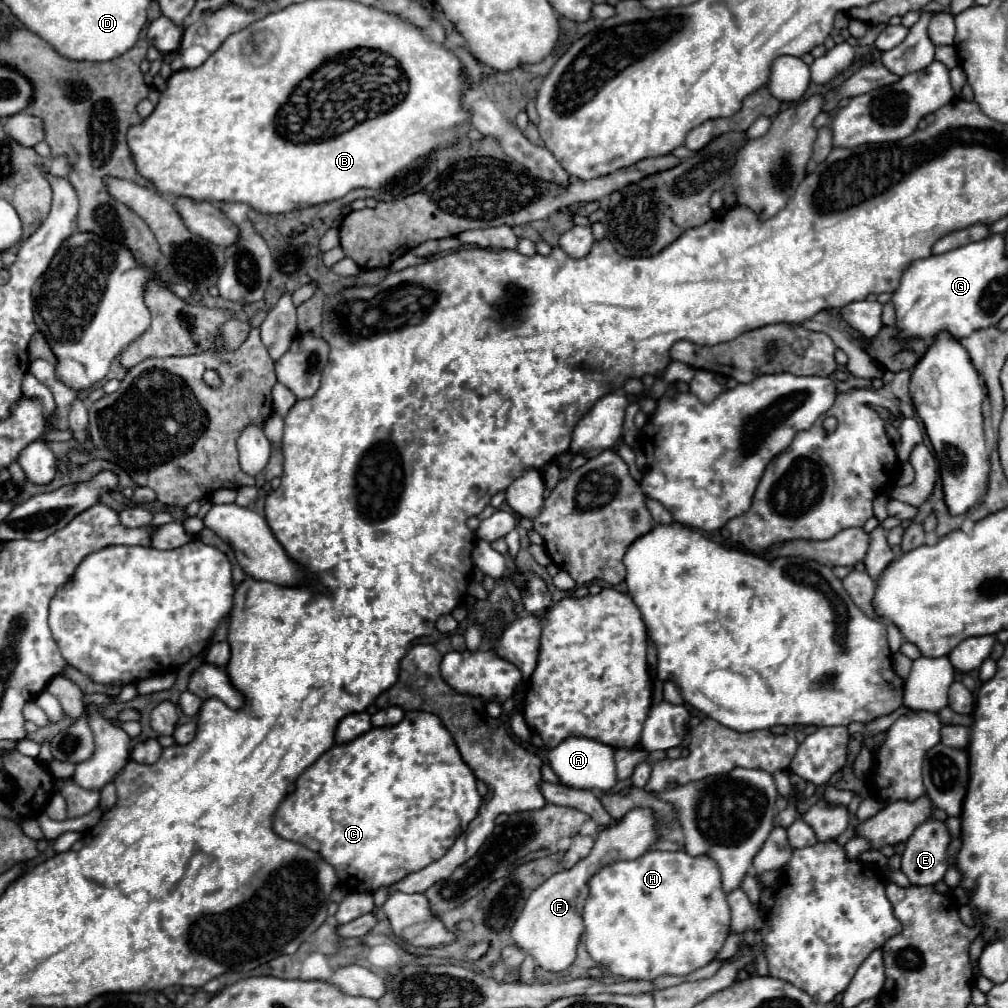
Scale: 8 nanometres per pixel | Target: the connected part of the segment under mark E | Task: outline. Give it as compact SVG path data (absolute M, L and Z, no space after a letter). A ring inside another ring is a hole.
M927 819L915 829L907 841L901 861L901 871L907 875L911 885L935 885L943 879L945 871L949 869L949 843L951 833L943 821Z

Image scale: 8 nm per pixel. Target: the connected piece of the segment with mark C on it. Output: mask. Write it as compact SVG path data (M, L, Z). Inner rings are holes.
M411 711L405 715L405 719L393 727L373 727L369 733L363 733L361 737L357 737L351 743L345 745L333 745L333 749L329 749L327 753L323 753L311 767L307 767L297 781L305 781L305 793L303 793L303 783L297 783L297 789L285 797L285 801L281 803L281 807L275 813L275 831L277 835L281 835L283 839L291 839L291 841L299 841L303 845L307 845L309 849L321 853L325 857L327 863L331 863L337 871L339 877L339 885L347 891L347 893L359 893L359 891L369 891L373 893L377 887L383 885L393 885L397 881L401 881L405 875L415 873L423 867L427 867L429 863L437 861L439 857L443 857L447 853L447 849L455 843L455 839L459 837L461 831L467 829L469 821L475 819L479 807L481 807L481 795L477 793L477 785L475 785L475 775L473 771L467 767L467 763L461 759L459 749L455 745L455 741L451 739L449 731L441 725L441 721L431 715L431 713L423 713L423 711Z

